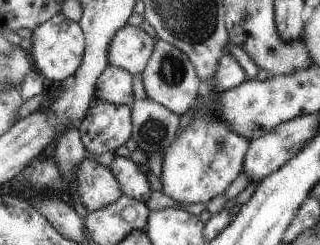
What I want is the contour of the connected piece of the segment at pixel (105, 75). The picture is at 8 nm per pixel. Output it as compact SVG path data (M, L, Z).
M108 64L99 75L95 97L100 101L131 106L134 102L132 80L133 75L128 70Z

